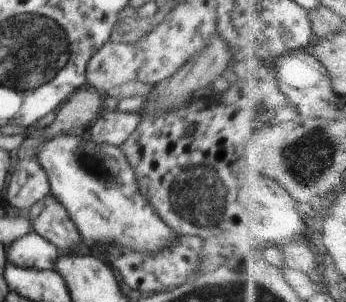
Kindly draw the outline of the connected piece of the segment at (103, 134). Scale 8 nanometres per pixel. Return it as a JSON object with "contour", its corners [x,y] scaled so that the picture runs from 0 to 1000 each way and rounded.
{"contour":[[[298,361],[277,391],[263,434],[275,474],[344,483],[393,430],[416,391],[405,368],[355,371],[335,361]]]}

